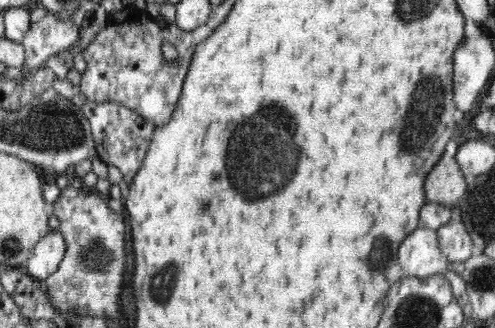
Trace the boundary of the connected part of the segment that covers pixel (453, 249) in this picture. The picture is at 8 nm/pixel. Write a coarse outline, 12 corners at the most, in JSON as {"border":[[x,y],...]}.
{"border":[[451,219],[437,230],[441,252],[463,262],[473,241],[462,220]]}

